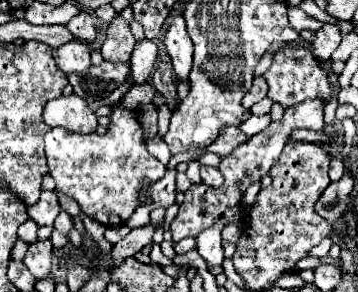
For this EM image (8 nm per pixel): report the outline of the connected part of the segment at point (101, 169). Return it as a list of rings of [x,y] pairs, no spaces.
[[[119,102],[113,106],[109,120],[119,122],[119,126],[109,124],[105,136],[75,134],[65,128],[49,130],[45,134],[45,154],[49,172],[57,182],[57,192],[71,196],[81,206],[83,214],[101,222],[103,226],[121,226],[143,204],[141,196],[149,198],[149,186],[163,178],[165,164],[147,152],[137,112],[121,106]]]

